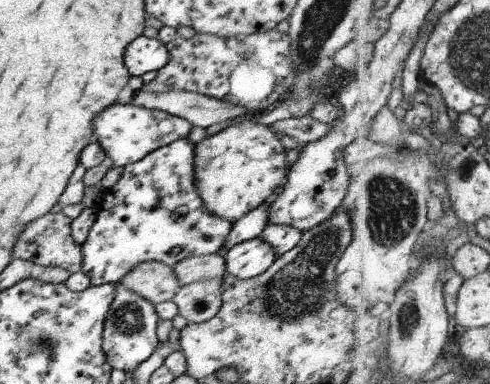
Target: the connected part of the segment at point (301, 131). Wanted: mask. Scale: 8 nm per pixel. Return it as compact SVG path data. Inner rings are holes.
M305 114L299 117L287 117L284 120L277 120L267 126L275 135L279 133L292 137L299 144L306 144L308 141L317 141L325 136L329 126L315 121Z

